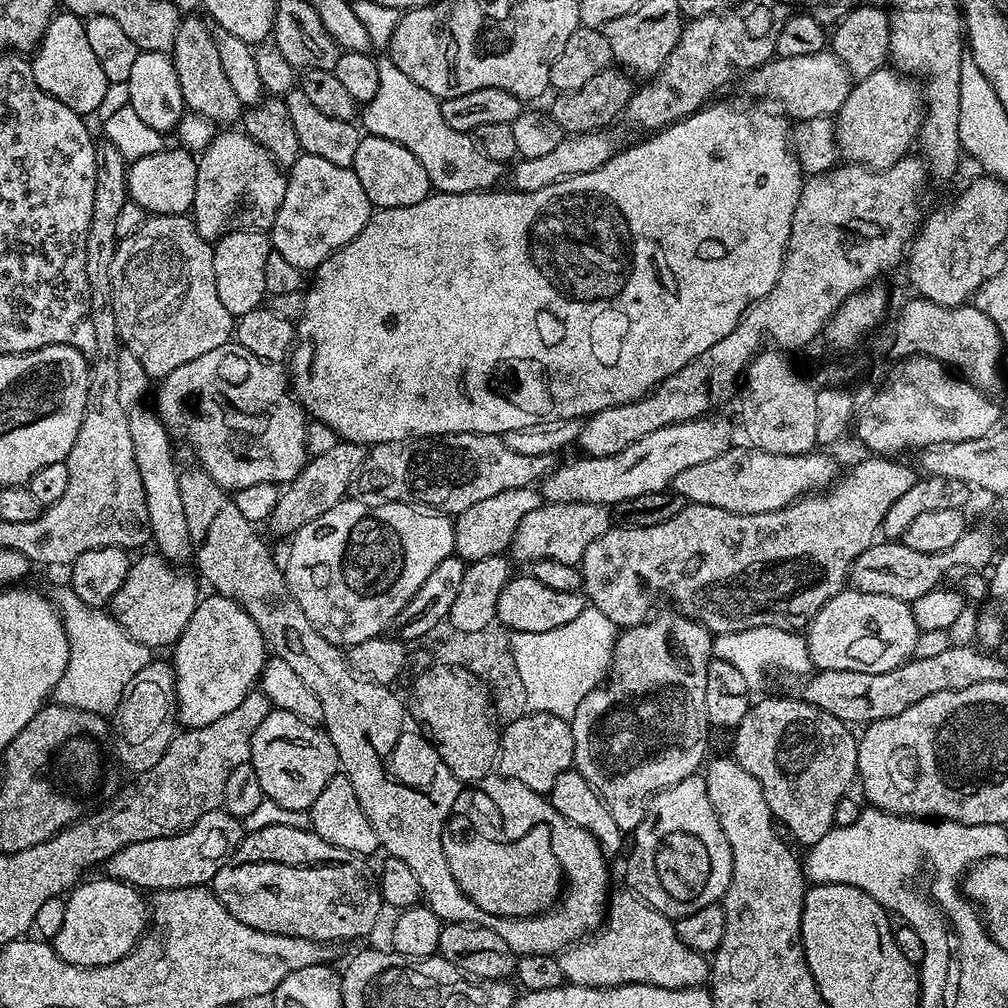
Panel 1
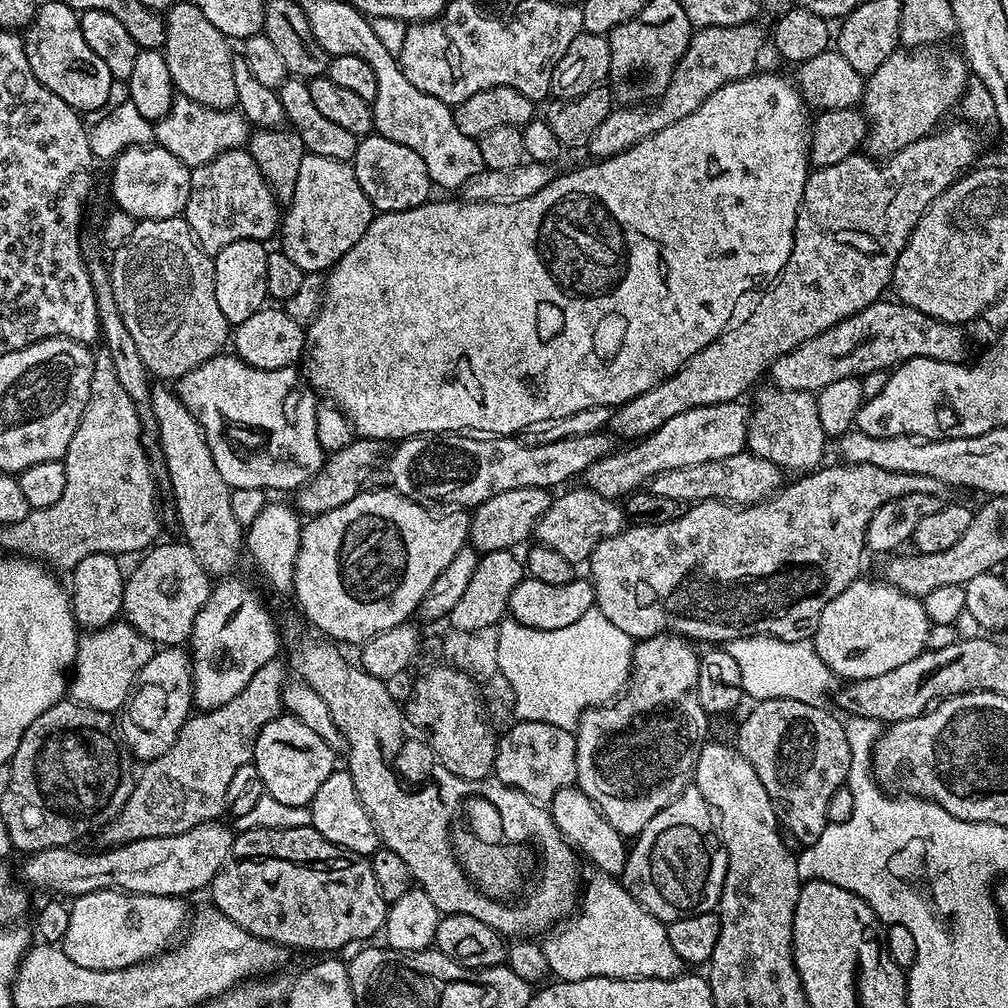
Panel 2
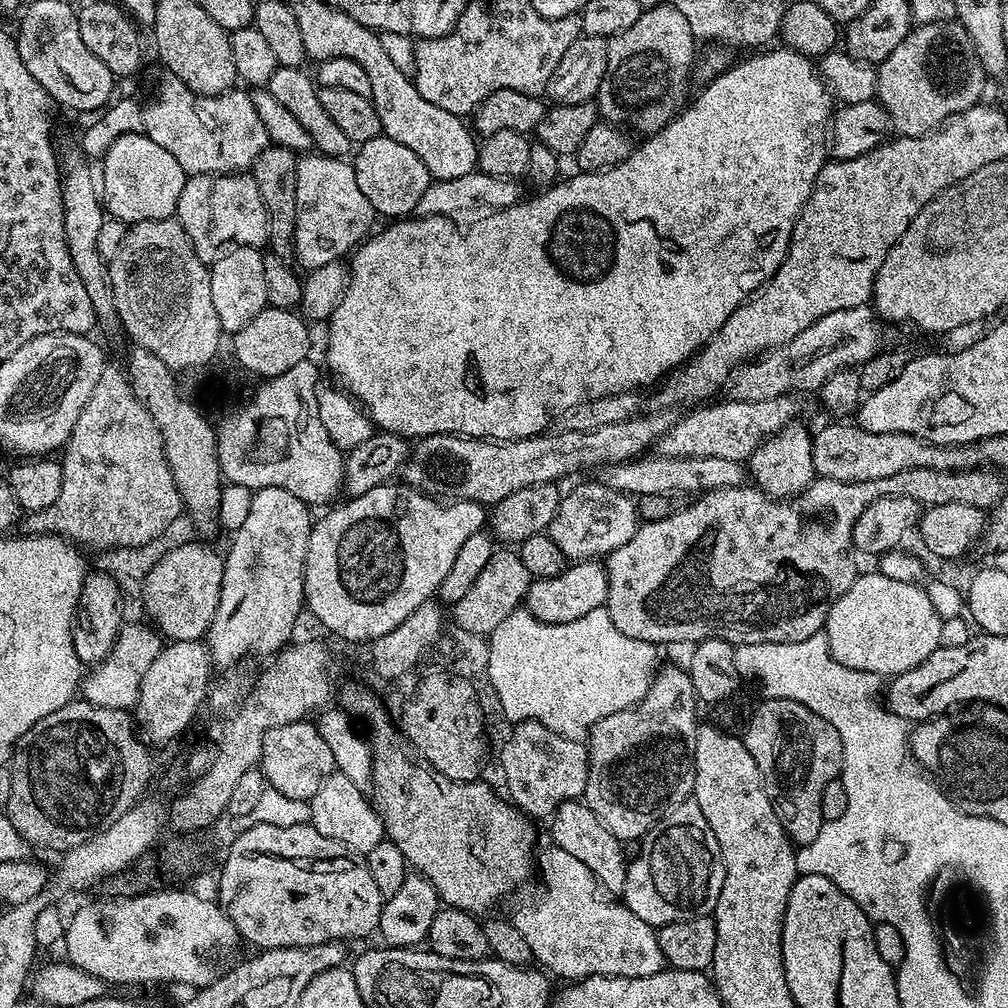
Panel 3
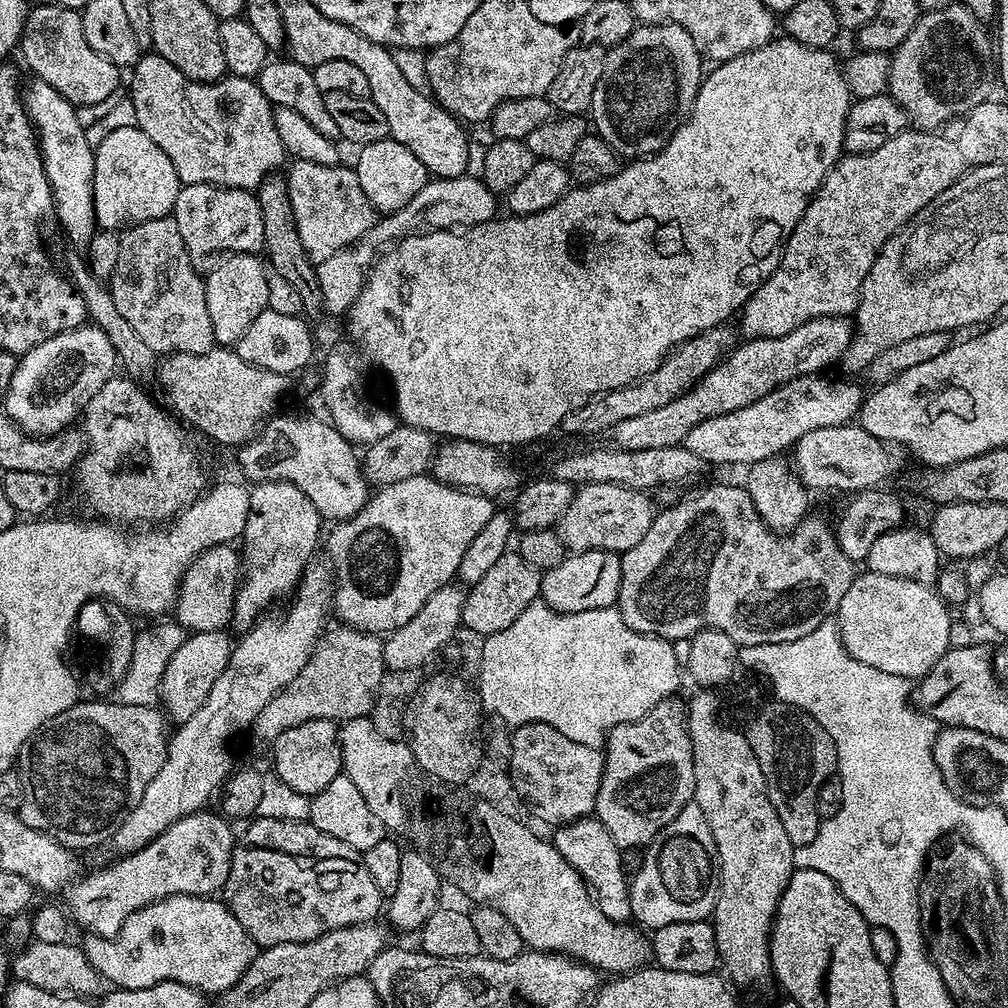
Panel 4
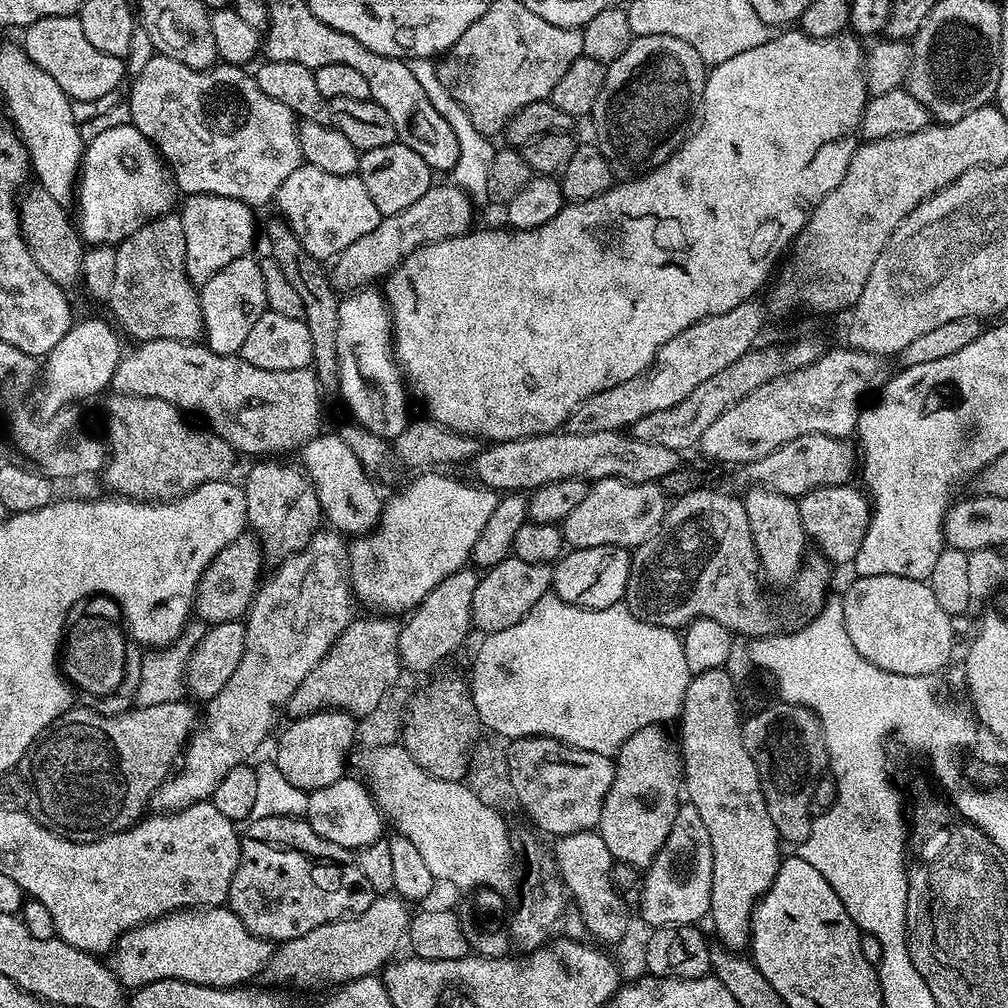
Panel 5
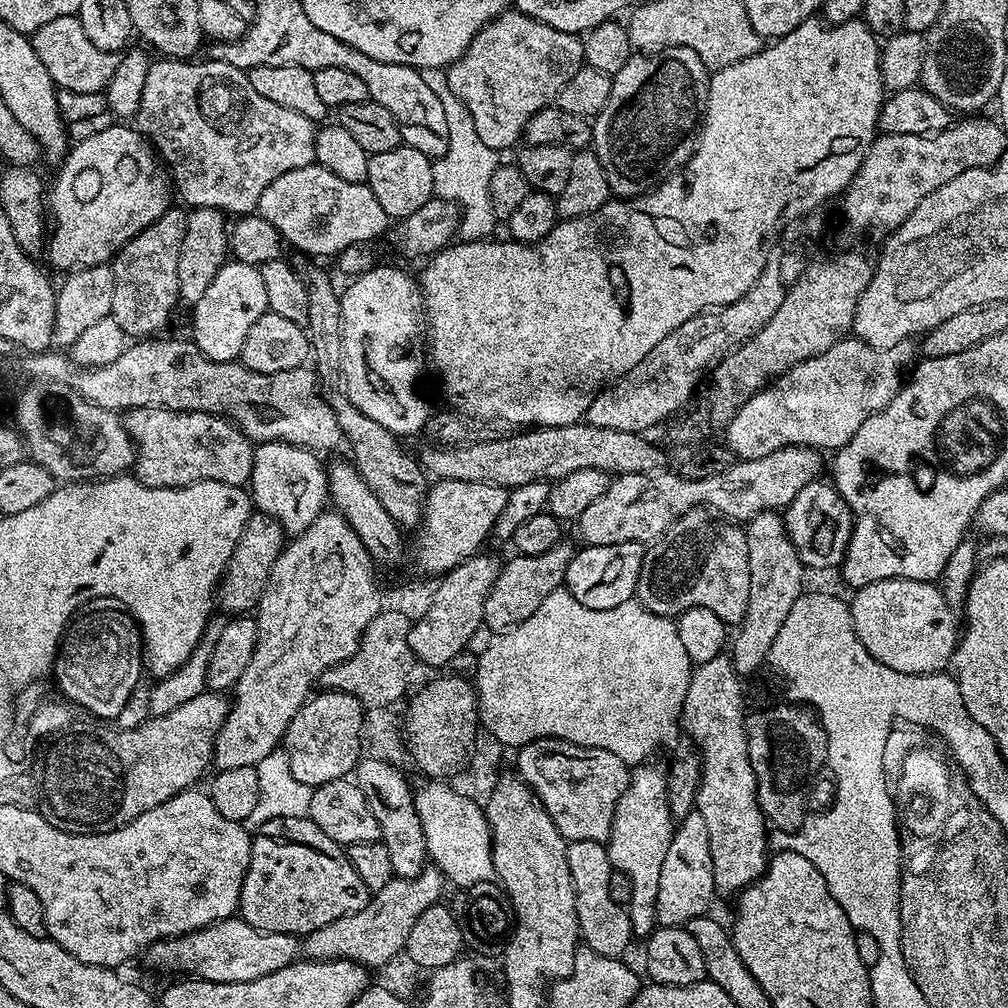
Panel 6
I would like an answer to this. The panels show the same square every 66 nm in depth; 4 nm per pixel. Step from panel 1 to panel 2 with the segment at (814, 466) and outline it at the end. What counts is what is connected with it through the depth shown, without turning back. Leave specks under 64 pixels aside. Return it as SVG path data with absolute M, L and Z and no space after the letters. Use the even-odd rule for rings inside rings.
M747 450L714 462L698 462L698 466L678 466L678 470L666 470L650 482L650 491L662 494L662 498L679 498L689 506L702 500L727 500L729 504L758 504L776 495L782 487L782 469L766 458L758 458Z

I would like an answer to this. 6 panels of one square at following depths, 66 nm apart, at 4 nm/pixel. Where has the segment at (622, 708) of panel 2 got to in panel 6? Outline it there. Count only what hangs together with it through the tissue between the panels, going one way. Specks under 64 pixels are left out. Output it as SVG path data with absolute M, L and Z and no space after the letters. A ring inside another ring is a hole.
M649 762L633 767L628 777L628 788L616 803L612 832L608 835L606 847L613 869L628 879L632 893L626 899L628 917L632 923L632 935L636 938L647 938L656 931L656 899L658 898L658 878L662 874L662 862L666 862L666 850L670 850L674 817L668 801L668 772L660 769L656 762Z

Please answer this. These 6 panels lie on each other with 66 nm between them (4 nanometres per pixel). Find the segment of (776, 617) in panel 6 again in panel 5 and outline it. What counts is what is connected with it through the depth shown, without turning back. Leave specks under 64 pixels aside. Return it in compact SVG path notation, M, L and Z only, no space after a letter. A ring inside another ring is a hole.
M763 486L751 489L749 496L743 497L746 506L746 518L750 518L750 534L754 542L754 550L760 559L760 575L772 584L791 585L800 566L806 558L804 544L806 537L800 524L800 506L793 497L773 492Z

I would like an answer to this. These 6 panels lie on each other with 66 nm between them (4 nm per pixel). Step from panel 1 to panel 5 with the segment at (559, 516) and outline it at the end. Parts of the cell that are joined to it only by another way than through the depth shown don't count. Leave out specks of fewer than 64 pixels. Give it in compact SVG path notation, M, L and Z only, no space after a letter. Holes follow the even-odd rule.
M602 478L589 487L586 498L566 514L562 522L564 543L569 549L618 546L635 550L660 528L670 507L659 483L635 484L622 478Z

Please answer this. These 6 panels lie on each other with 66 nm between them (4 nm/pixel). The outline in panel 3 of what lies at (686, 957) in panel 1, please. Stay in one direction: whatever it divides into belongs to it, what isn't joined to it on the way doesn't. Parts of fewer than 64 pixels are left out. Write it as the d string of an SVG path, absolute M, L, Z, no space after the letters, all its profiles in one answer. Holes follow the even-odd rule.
M547 847L538 852L544 893L537 898L536 908L516 908L510 914L513 926L526 938L526 946L530 946L532 960L553 977L561 976L564 982L579 982L588 976L646 978L664 971L657 929L642 922L619 899L609 898L590 866L578 862L574 854Z

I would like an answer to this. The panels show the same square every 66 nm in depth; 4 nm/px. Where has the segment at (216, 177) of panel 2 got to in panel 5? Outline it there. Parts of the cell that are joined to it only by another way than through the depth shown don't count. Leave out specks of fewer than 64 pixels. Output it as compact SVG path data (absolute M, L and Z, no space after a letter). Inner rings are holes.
M216 194L185 195L183 200L178 215L182 222L182 238L186 238L184 265L193 284L202 286L210 282L210 278L214 278L222 266L230 266L230 262L253 251L251 248L256 240L257 213L241 200L222 198Z

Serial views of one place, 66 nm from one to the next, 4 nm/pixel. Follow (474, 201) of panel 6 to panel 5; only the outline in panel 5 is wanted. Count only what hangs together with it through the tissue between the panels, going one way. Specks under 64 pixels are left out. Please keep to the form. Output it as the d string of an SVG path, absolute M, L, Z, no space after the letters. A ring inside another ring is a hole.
M418 58L407 61L407 63L410 66L410 74L414 74L415 80L420 83L422 90L425 91L426 98L430 98L434 110L438 110L438 114L442 114L442 118L446 118L446 122L450 122L450 130L454 130L454 138L458 138L458 162L454 162L452 167L451 183L472 197L473 201L487 201L490 162L494 162L494 154L498 150L497 145L492 145L495 143L489 137L482 135L474 127L474 122L470 122L470 114L466 114L466 110L458 102L454 102L454 98L450 98L450 90L446 90L446 86L442 86L442 82L438 78L435 59Z

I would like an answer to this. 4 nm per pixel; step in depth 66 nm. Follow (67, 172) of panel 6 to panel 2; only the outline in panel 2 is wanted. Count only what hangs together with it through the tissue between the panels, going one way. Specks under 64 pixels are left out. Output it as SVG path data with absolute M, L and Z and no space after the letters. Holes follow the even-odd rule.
M159 146L128 148L115 157L116 173L112 176L112 196L116 199L115 207L119 211L130 214L137 222L141 220L157 220L158 218L174 218L181 215L186 206L186 198L190 198L190 178L192 169L183 164L170 150Z

